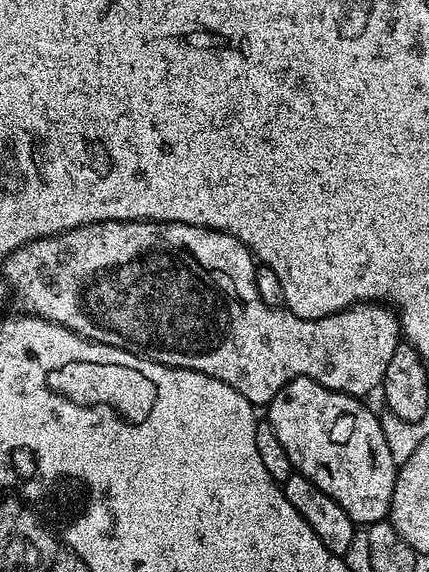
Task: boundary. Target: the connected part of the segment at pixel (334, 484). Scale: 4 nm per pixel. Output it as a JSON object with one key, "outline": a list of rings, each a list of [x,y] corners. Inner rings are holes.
{"outline":[[[294,377],[265,409],[266,420],[281,439],[292,470],[321,487],[359,527],[382,521],[390,514],[397,472],[379,417],[363,404],[350,393],[330,389],[308,377]]]}

